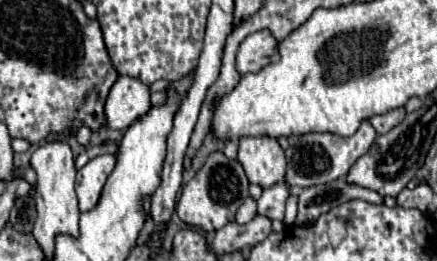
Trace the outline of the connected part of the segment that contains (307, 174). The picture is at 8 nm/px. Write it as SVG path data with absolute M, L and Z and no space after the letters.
M364 121L360 125L360 129L350 137L338 137L338 135L330 135L330 133L300 135L300 137L296 137L296 147L292 143L286 149L286 159L288 159L286 183L290 183L292 187L310 187L310 185L320 185L320 183L330 183L334 179L346 175L350 171L352 163L356 163L356 159L360 155L364 155L364 151L368 151L368 147L372 147L374 139L376 139L376 131L368 121Z

